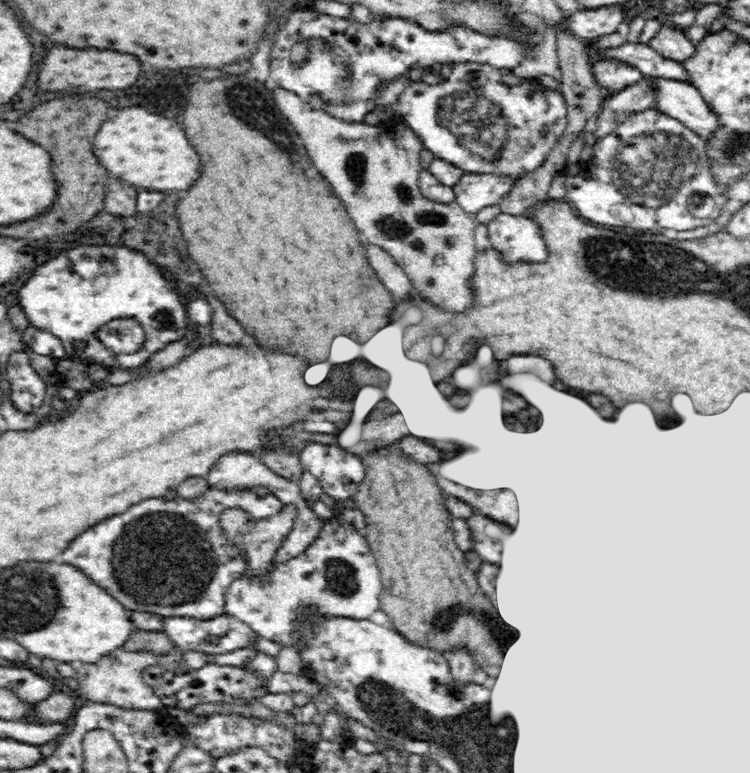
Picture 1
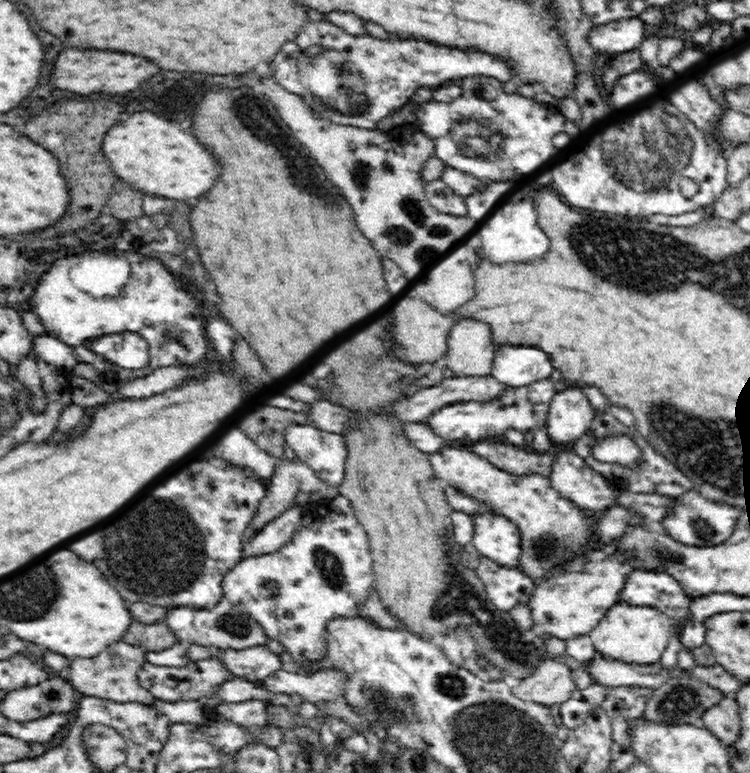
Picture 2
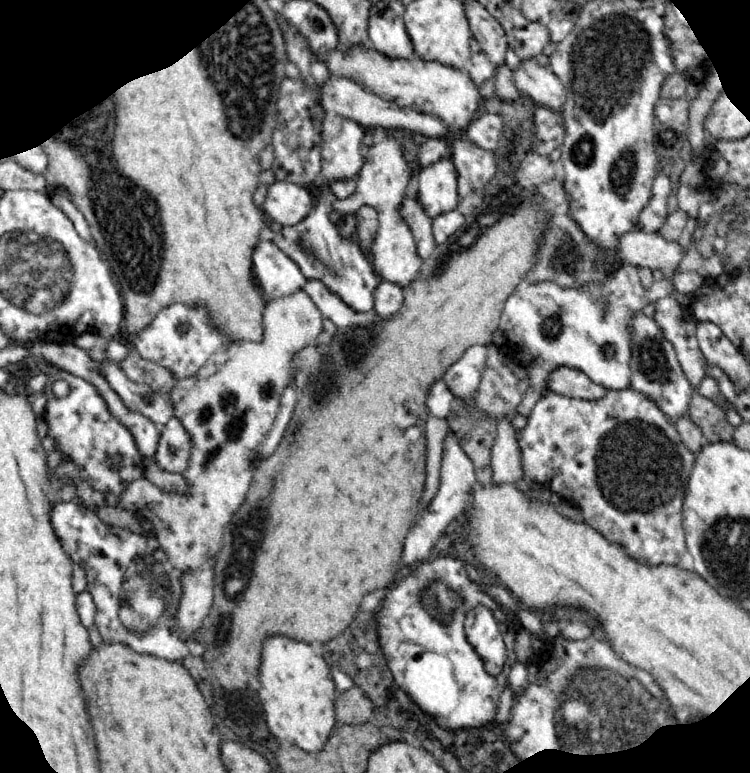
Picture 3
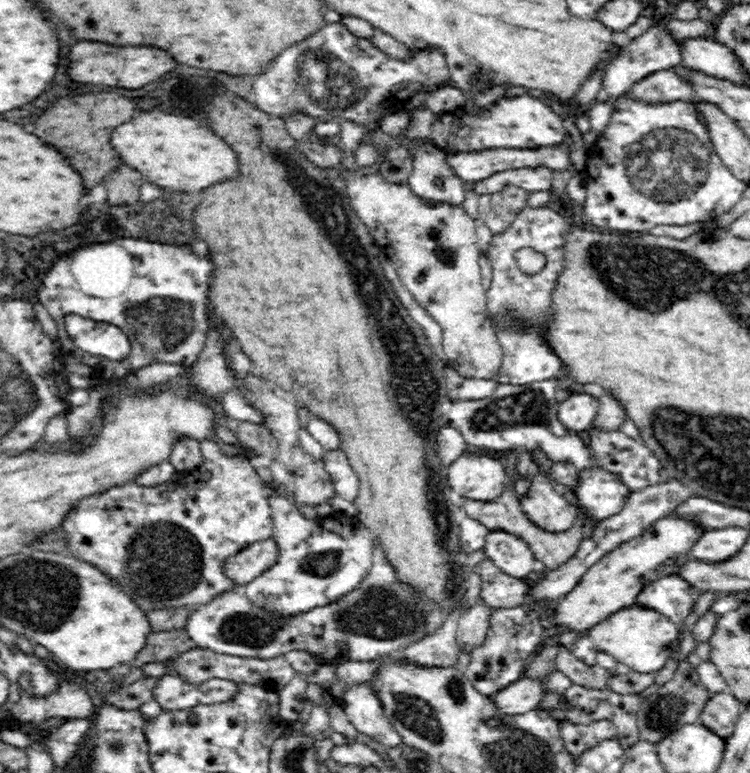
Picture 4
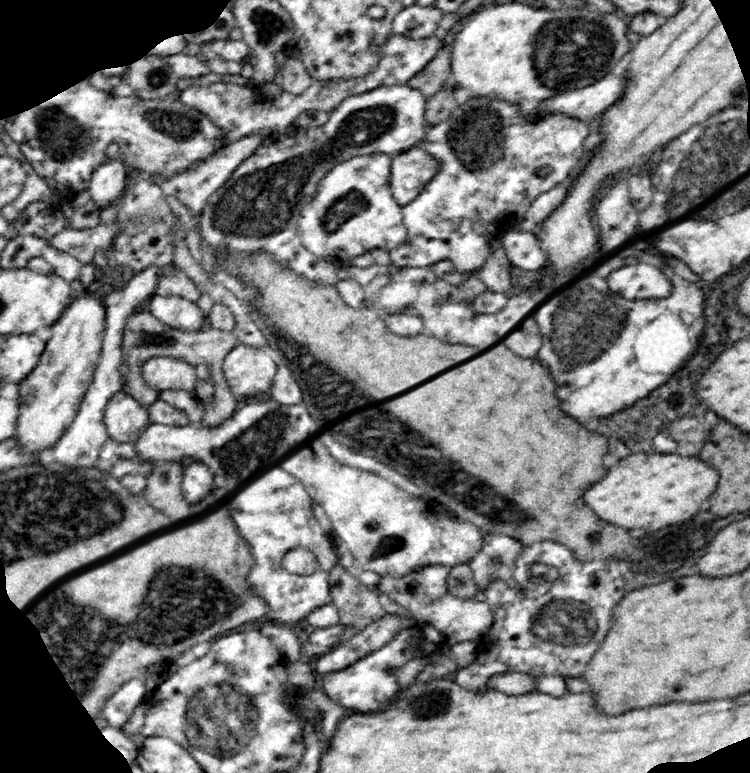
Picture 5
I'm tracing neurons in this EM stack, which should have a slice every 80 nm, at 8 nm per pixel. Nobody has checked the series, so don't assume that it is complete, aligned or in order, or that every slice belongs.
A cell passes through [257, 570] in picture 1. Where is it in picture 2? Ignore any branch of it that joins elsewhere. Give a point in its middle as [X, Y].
[295, 476]

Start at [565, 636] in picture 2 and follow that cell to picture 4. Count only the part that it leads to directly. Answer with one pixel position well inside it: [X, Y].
[612, 584]

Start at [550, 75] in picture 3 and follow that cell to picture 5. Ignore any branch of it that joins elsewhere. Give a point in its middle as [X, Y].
[106, 185]

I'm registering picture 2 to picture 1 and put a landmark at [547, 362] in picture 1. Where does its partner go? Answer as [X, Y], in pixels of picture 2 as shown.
[542, 355]

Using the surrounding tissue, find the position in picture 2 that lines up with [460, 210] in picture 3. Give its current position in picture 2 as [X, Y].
[470, 548]

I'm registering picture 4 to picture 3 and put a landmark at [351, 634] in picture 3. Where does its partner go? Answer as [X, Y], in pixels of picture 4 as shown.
[183, 229]

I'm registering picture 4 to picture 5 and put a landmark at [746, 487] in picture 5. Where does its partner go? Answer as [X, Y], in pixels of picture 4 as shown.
[100, 111]

